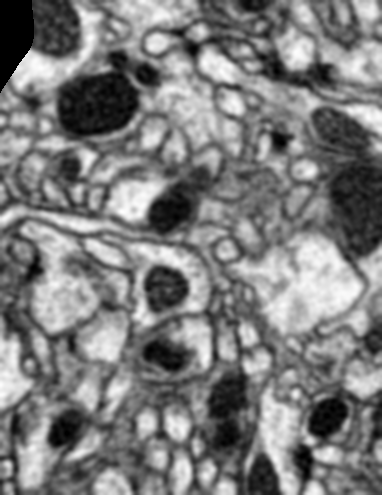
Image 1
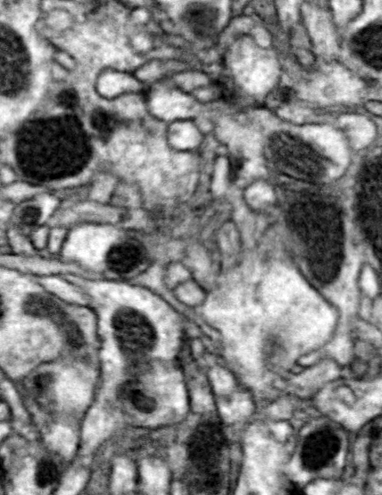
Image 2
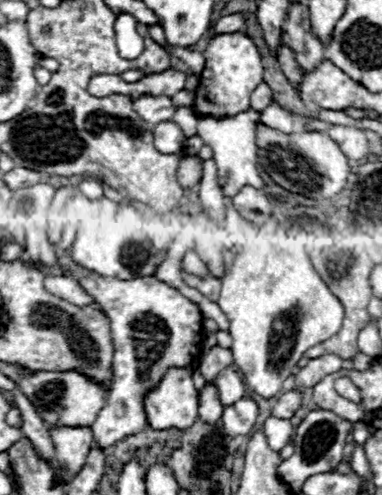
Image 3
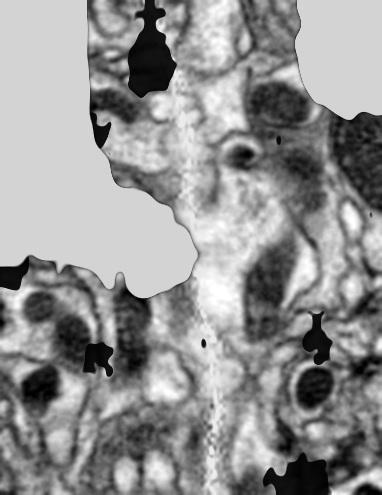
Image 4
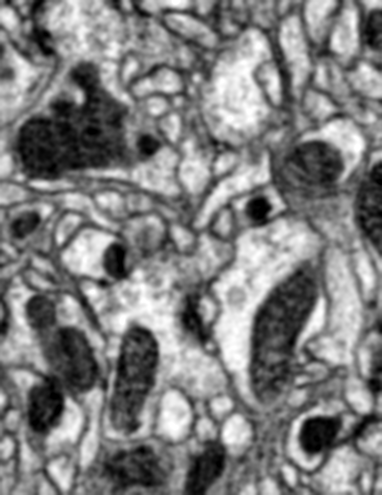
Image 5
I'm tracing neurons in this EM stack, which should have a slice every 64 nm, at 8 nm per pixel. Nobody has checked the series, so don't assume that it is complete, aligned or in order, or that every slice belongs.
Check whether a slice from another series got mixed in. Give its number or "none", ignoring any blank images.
none

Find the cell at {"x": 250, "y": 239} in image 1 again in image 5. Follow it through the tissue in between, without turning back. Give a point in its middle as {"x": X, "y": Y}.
{"x": 184, "y": 237}

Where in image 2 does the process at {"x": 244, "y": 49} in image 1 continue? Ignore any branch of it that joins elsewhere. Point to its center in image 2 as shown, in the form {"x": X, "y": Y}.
{"x": 189, "y": 80}

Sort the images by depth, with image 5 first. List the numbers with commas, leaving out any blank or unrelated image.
5, 4, 3, 2, 1

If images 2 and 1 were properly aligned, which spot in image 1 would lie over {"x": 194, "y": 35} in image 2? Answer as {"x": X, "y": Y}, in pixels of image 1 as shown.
{"x": 242, "y": 5}

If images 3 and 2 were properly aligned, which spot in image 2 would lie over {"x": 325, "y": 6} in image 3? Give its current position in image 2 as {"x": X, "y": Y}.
{"x": 343, "y": 7}

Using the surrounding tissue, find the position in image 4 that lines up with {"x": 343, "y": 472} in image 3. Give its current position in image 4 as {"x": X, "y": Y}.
{"x": 342, "y": 419}

